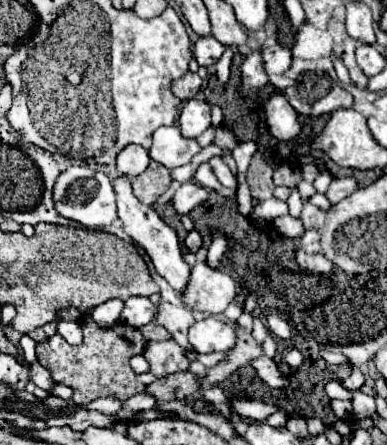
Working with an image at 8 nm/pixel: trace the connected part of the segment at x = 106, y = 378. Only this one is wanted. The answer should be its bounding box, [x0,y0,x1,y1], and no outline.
[36,313,146,405]

